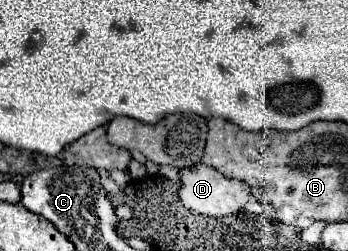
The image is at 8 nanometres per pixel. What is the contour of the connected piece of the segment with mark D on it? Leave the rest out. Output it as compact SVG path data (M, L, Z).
M194 164L192 168L182 168L180 170L180 182L182 182L182 188L178 190L178 198L180 202L188 208L188 210L194 210L194 212L200 212L204 216L212 216L212 218L220 218L220 216L230 216L230 214L236 214L240 212L240 208L252 200L254 196L250 194L250 188L240 182L240 180L230 180L230 178L224 178L218 170L206 166L206 164Z

